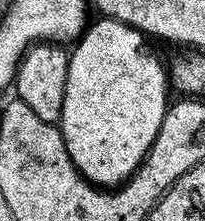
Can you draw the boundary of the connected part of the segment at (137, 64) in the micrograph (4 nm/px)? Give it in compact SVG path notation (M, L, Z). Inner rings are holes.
M99 24L91 26L83 34L83 39L70 51L67 60L67 87L63 101L61 129L73 164L88 182L104 188L115 188L127 181L135 169L143 162L157 128L169 105L169 70L159 63L159 58L150 50L148 39L140 30L132 26Z

